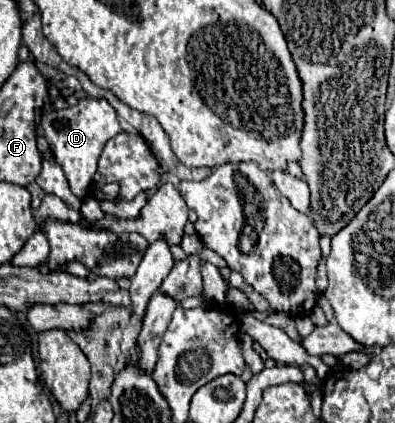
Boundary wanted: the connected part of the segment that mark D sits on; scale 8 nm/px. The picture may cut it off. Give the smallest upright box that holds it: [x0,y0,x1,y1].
[41,99,121,199]

